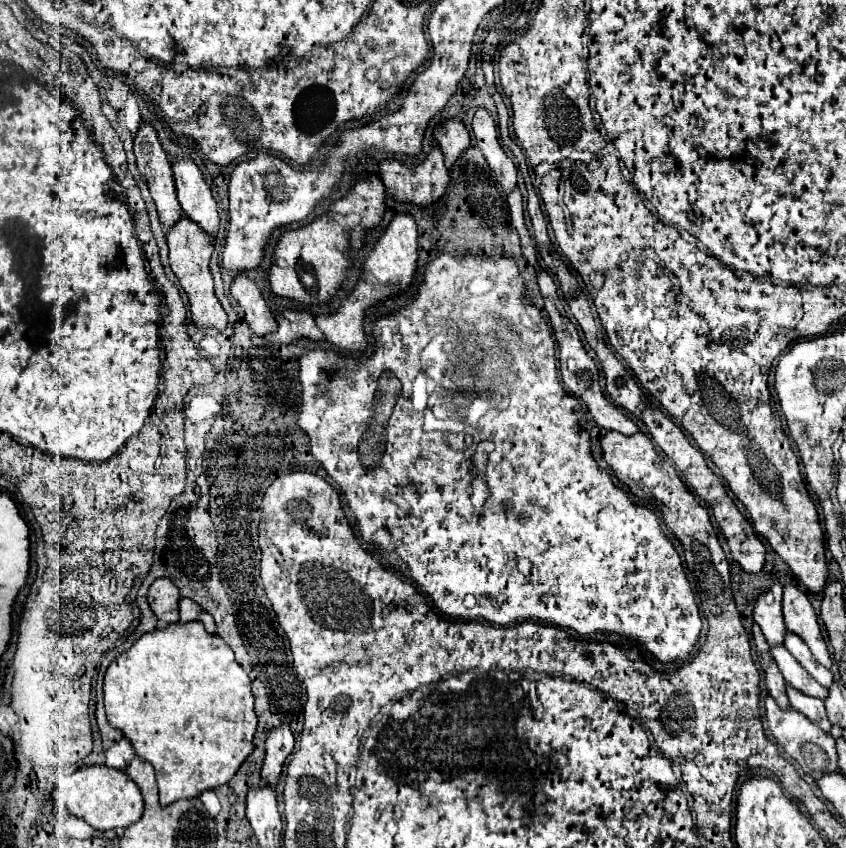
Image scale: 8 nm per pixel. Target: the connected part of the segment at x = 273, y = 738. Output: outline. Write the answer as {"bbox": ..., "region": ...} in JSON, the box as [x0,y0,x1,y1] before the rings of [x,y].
{"bbox":[262,724,294,784],"region":[[[278,724],[270,730],[266,738],[266,758],[262,764],[262,780],[266,784],[276,784],[282,766],[290,752],[294,750],[294,736],[286,724]]]}

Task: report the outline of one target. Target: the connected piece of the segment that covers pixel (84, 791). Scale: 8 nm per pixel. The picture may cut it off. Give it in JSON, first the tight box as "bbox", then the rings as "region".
{"bbox":[52,766,142,830],"region":[[[88,766],[72,772],[70,776],[62,778],[52,792],[54,806],[66,806],[66,810],[88,822],[96,830],[116,830],[116,828],[128,828],[130,824],[138,822],[142,816],[142,792],[140,788],[130,780],[130,776],[122,770],[106,768],[106,766]]]}

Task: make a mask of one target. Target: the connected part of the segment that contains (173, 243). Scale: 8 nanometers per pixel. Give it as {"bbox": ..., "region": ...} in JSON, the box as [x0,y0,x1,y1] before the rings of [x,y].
{"bbox":[166,216,228,330],"region":[[[182,216],[182,220],[176,222],[176,226],[172,226],[168,230],[166,242],[168,242],[168,250],[170,250],[170,268],[178,276],[178,280],[180,280],[180,284],[190,300],[192,322],[198,324],[200,328],[214,326],[218,330],[224,330],[228,324],[228,316],[224,312],[220,300],[214,294],[214,280],[212,280],[210,270],[208,270],[210,254],[214,250],[212,236],[208,236],[208,232],[204,232],[200,226],[196,226],[194,220],[188,220],[186,216]]]}

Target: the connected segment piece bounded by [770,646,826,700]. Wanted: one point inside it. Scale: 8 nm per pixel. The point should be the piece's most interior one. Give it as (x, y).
(793, 673)

